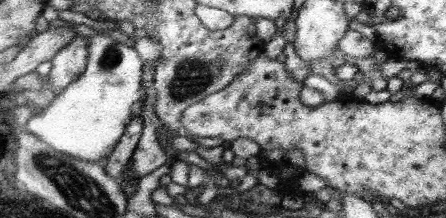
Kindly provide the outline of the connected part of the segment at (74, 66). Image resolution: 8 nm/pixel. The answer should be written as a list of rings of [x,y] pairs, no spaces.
[[[76,35],[58,54],[50,59],[49,84],[54,95],[61,94],[85,71],[88,60],[88,37]]]

